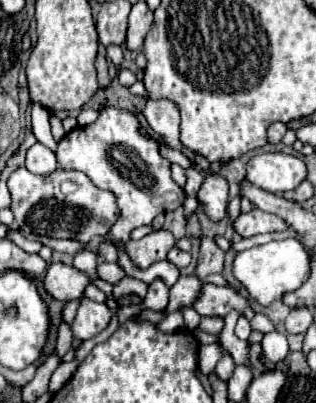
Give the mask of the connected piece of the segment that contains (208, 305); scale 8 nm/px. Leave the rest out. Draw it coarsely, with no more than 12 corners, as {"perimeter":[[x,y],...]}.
{"perimeter":[[202,284],[194,308],[200,316],[226,316],[254,314],[236,290]]}

